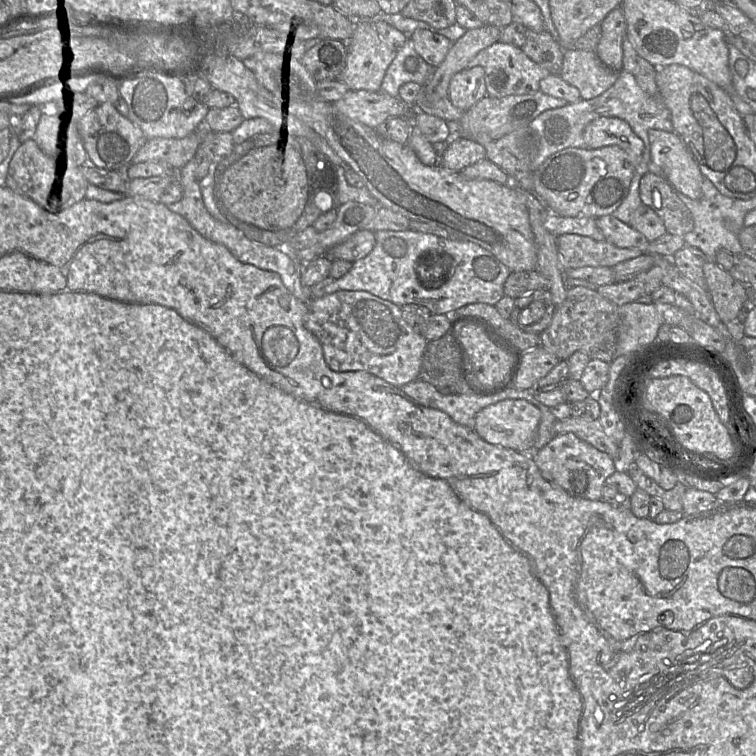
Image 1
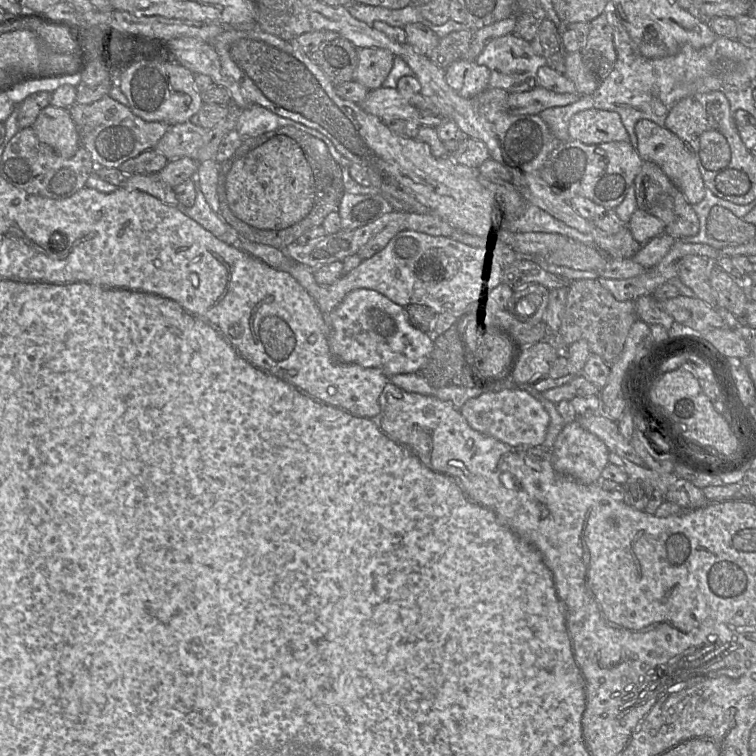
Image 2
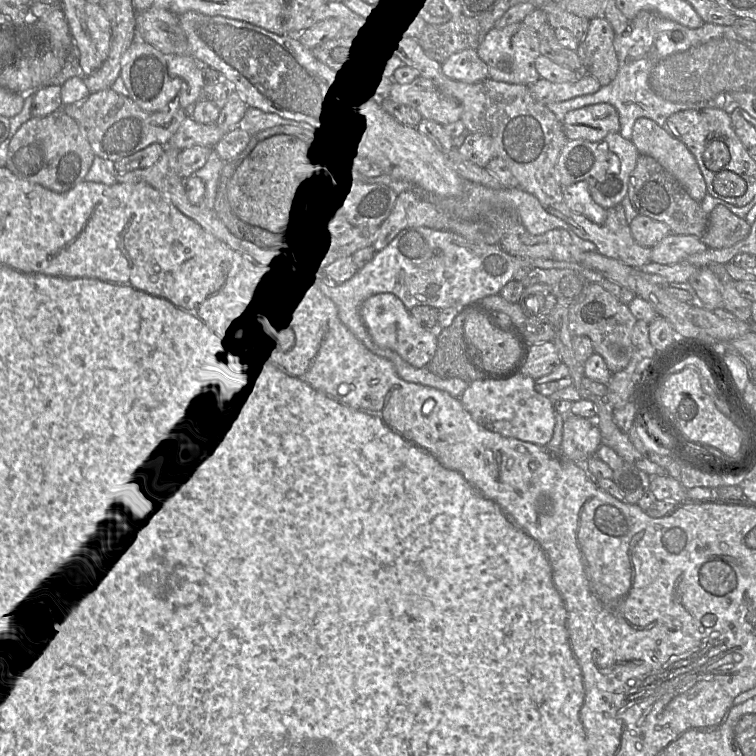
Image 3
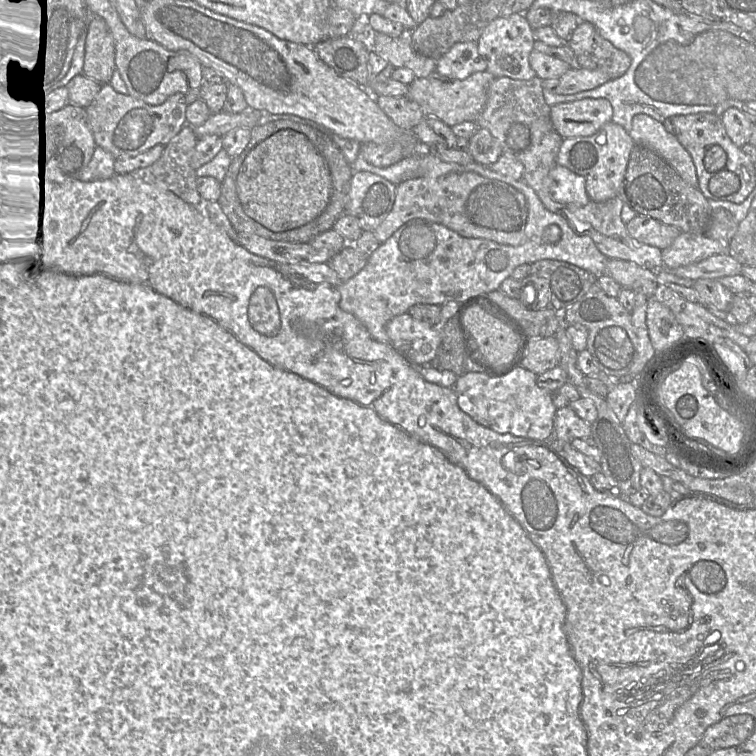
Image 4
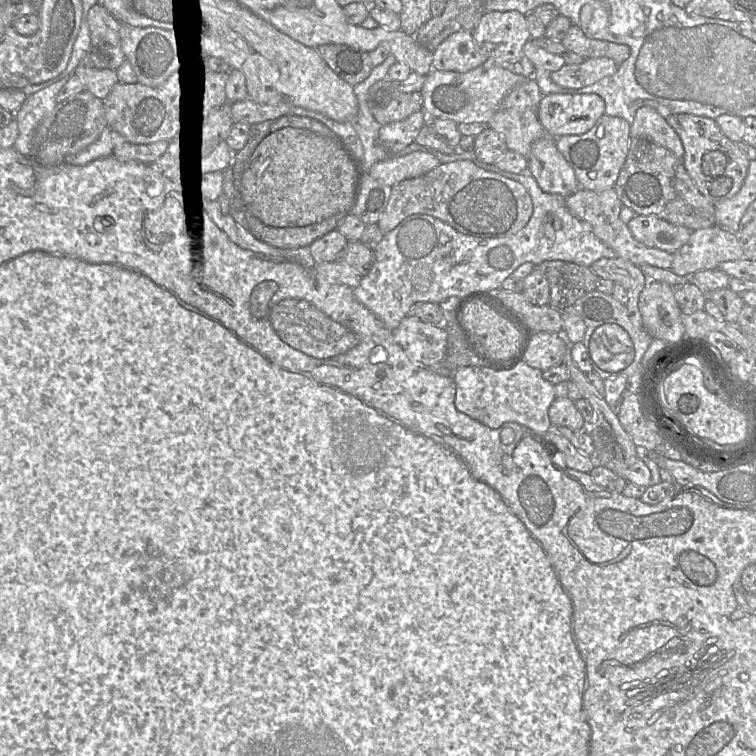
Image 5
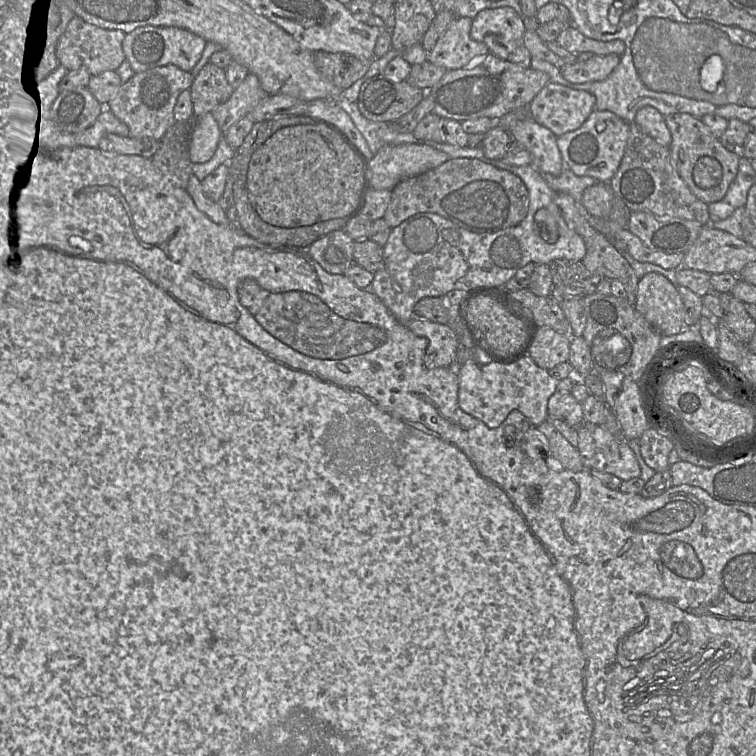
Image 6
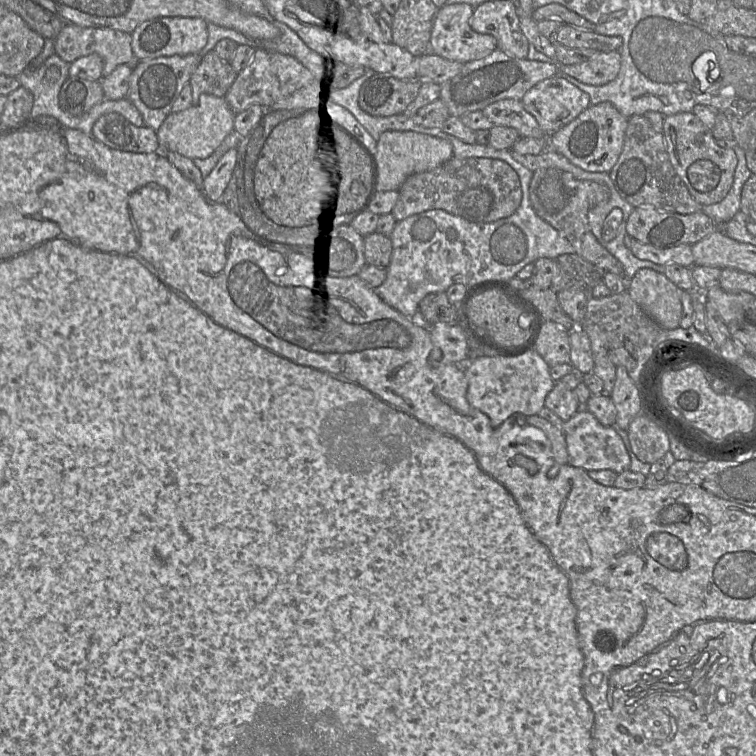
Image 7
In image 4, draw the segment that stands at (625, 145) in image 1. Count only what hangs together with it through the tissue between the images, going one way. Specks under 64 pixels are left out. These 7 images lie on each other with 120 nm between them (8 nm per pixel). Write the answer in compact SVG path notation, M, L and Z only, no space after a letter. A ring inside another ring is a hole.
M584 98L550 108L553 127L563 138L586 137L612 121L613 108L604 98Z

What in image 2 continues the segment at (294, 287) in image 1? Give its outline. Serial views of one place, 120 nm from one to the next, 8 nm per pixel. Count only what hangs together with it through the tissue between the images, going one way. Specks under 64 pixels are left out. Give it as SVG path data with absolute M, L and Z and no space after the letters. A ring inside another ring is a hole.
M197 177L194 180L196 183L196 199L194 205L192 207L185 207L178 203L178 209L218 239L228 244L238 245L239 236L232 232L232 228L211 209L201 192Z

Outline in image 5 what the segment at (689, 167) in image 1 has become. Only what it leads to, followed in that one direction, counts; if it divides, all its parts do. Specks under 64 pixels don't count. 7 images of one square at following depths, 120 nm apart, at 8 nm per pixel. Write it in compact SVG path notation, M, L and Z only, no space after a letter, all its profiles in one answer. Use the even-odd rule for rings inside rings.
M650 106L636 110L630 124L630 135L632 138L652 141L670 150L678 159L683 159L684 149L678 135L667 124L665 118Z

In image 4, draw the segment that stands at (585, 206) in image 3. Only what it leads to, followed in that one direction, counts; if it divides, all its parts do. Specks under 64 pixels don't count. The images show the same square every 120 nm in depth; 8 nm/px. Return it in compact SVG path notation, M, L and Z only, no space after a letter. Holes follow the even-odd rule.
M556 163L549 172L549 179L550 193L555 201L576 206L584 206L590 201L583 176Z

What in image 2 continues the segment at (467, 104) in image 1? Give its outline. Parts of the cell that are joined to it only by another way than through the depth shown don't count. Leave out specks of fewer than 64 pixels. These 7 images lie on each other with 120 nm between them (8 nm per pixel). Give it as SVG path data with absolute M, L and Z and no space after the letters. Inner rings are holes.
M458 59L445 69L448 85L461 97L471 98L488 88L490 70L475 61Z

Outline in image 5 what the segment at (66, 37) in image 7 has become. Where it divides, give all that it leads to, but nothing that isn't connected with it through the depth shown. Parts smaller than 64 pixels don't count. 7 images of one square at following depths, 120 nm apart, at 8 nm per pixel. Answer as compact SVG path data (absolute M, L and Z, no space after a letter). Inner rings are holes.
M102 5L90 8L87 15L91 38L88 64L96 69L117 70L126 59L121 47L121 22Z

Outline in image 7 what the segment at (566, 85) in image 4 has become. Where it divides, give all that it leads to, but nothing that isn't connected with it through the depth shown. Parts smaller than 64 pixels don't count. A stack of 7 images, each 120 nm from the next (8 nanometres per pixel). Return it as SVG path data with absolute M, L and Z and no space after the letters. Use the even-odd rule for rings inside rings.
M619 51L597 52L587 61L561 67L564 74L581 83L602 86L617 77L621 68L621 55Z

